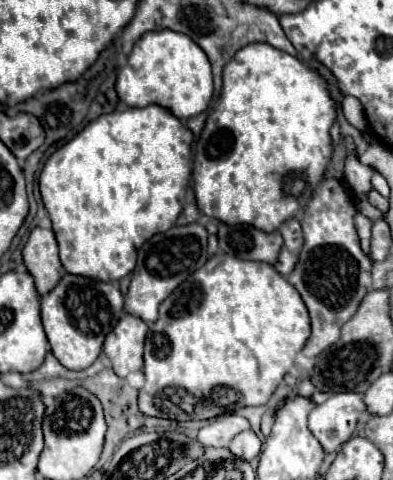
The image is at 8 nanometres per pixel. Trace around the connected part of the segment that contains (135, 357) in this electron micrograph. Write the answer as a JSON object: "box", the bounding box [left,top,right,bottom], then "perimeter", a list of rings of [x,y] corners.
{"box":[103,314,147,378],"perimeter":[[[123,314],[119,324],[109,332],[103,344],[103,352],[111,358],[113,370],[119,378],[143,368],[143,342],[147,324],[131,314]]]}

